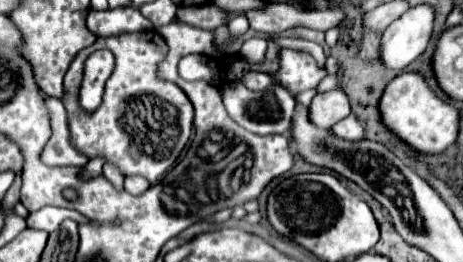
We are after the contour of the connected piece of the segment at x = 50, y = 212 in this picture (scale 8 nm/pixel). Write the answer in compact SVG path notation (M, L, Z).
M44 207L40 211L34 211L26 217L26 221L28 221L28 227L32 227L32 229L44 229L44 231L52 233L66 217L74 219L78 223L96 223L78 211L68 211L68 209L60 209L60 207Z

